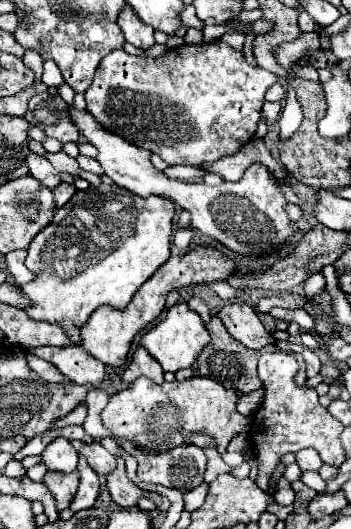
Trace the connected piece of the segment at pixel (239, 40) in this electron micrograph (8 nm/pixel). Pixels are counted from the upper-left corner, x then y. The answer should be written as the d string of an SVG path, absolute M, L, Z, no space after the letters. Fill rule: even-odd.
M237 31L237 32L229 32L226 33L221 40L224 42L230 44L234 49L238 51L243 50L243 45L245 41L245 34L243 32Z

